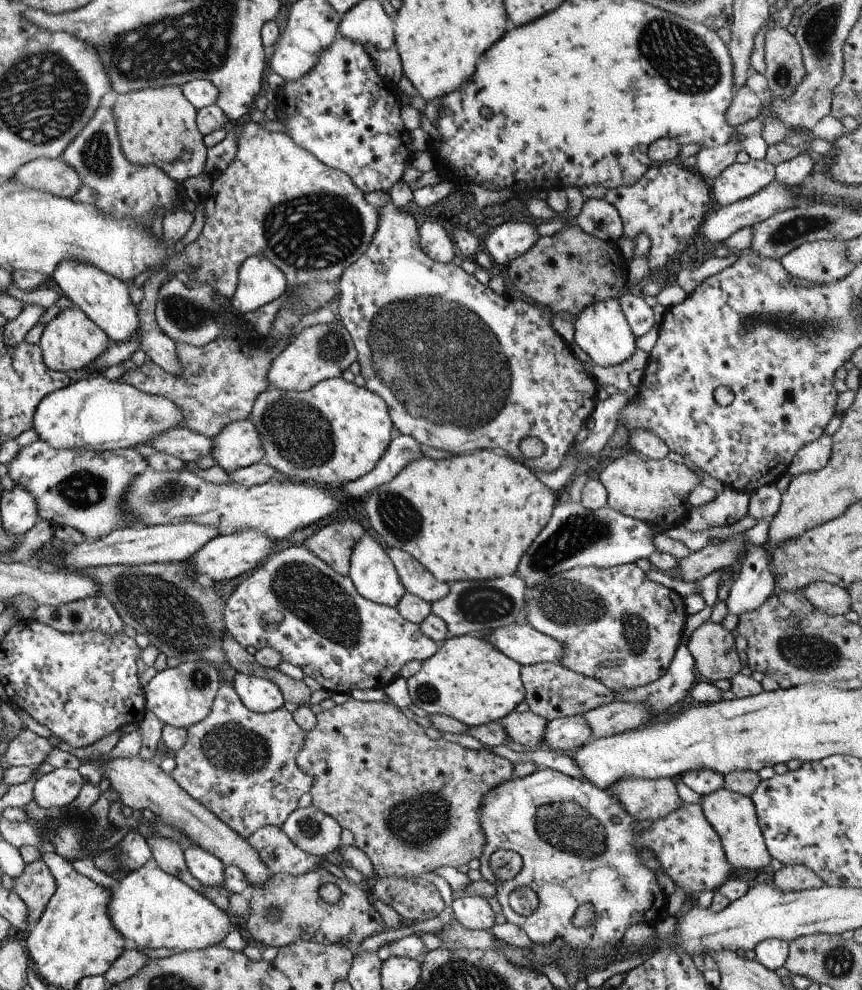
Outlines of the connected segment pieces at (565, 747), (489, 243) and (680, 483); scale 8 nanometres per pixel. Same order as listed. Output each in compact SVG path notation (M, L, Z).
M581 715L546 721L542 734L543 747L562 753L573 752L590 741L591 731Z
M504 221L489 232L482 244L485 246L485 250L487 250L491 262L507 265L510 260L513 260L516 256L522 255L526 250L529 250L538 238L539 236L534 222Z
M629 450L611 460L599 472L598 479L606 490L609 508L632 519L653 524L661 532L682 524L690 506L687 495L694 486L701 485L700 474L691 471L683 462L675 463L666 457L645 460Z

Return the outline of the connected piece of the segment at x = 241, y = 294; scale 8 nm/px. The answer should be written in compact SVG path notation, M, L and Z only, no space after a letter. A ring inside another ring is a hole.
M261 256L247 257L238 266L236 289L229 302L245 314L279 298L286 290L286 278L277 267Z

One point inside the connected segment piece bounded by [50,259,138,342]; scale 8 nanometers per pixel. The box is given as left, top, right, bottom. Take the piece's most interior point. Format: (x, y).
(104, 299)

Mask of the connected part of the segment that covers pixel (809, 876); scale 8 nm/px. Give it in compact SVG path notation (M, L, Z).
M801 865L782 866L771 877L771 884L782 891L809 890L824 885L824 882L814 872Z

